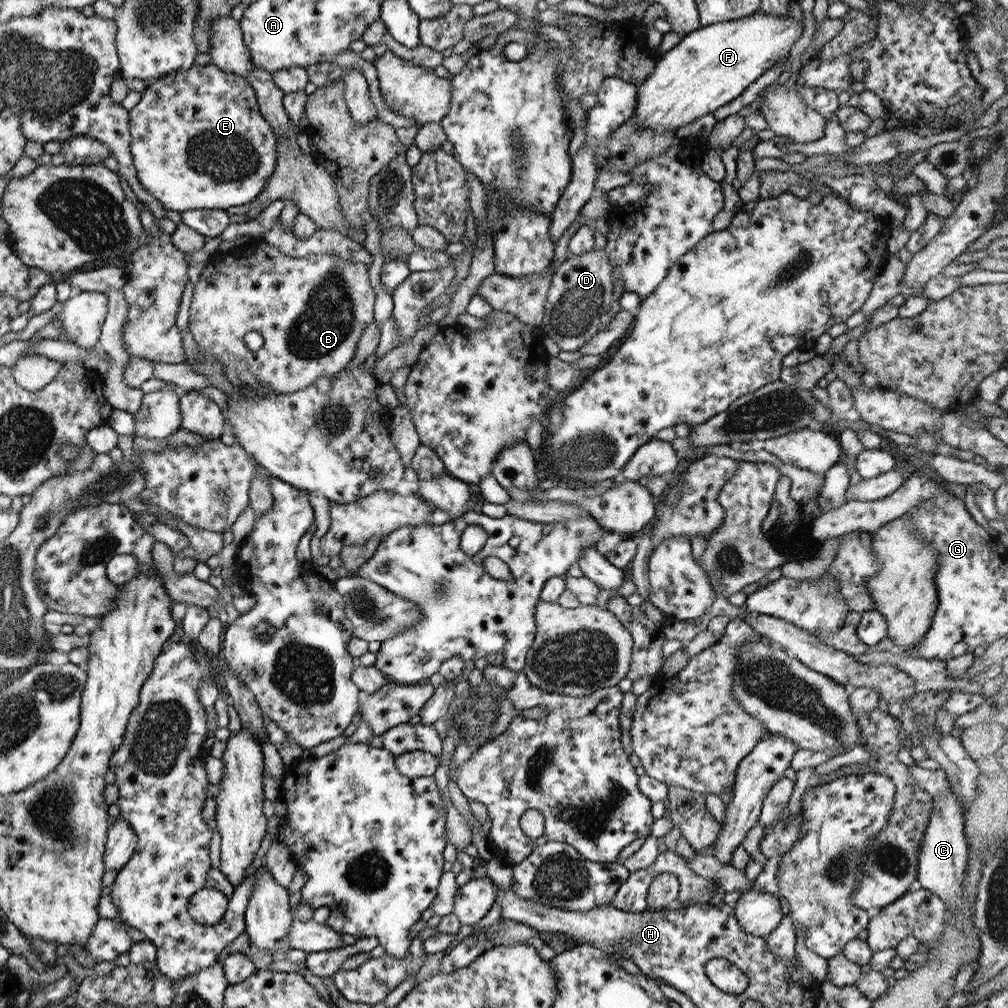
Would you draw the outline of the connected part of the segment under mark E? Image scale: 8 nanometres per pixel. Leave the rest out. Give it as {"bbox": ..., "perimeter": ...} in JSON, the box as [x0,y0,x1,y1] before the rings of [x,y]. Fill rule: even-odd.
{"bbox":[129,63,276,214],"perimeter":[[[211,63],[203,66],[191,65],[189,69],[179,69],[171,74],[159,76],[157,80],[150,80],[146,84],[142,92],[142,96],[139,102],[133,106],[129,113],[129,148],[133,167],[135,167],[135,177],[139,185],[145,189],[148,193],[151,193],[151,197],[157,199],[158,204],[156,209],[164,209],[169,211],[177,211],[181,214],[187,210],[201,210],[201,209],[215,209],[224,210],[229,207],[240,206],[243,204],[250,204],[263,190],[267,178],[273,174],[274,166],[276,165],[276,152],[275,143],[276,138],[269,127],[269,123],[263,119],[263,115],[259,113],[259,107],[256,103],[255,93],[249,86],[249,83],[245,78],[235,75],[235,73],[226,73],[219,70]]]}

